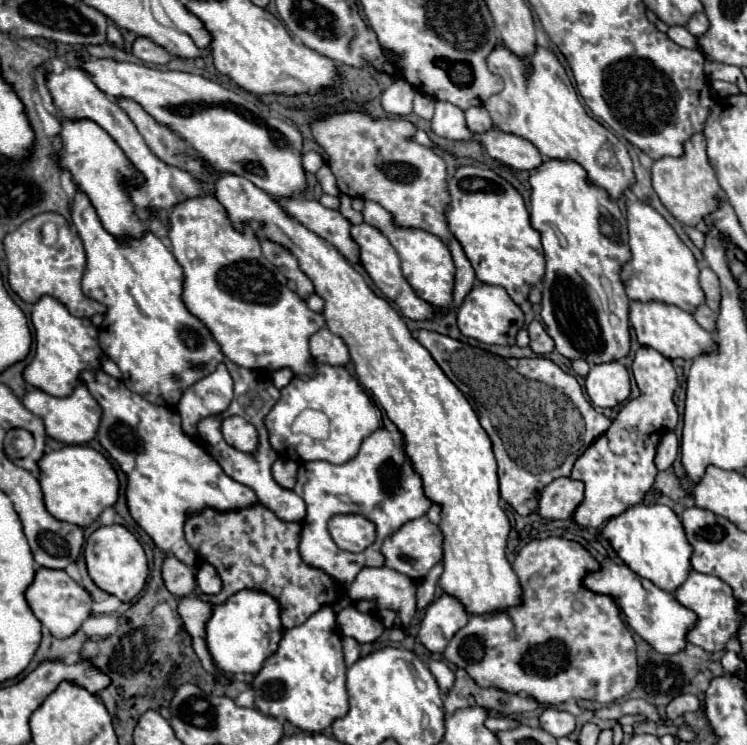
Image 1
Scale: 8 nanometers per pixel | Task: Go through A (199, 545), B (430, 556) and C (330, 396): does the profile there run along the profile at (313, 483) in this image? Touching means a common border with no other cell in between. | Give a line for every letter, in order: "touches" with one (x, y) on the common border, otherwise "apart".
A: touches (315, 567)
B: touches (394, 533)
C: touches (348, 459)

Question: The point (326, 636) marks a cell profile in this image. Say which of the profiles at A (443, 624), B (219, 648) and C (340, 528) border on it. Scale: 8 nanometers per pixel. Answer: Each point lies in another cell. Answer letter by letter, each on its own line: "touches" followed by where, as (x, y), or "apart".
A: apart
B: touches (271, 654)
C: apart

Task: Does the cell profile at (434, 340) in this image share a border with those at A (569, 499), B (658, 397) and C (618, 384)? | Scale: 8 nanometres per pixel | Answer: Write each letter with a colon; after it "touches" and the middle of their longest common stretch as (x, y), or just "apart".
A: touches (547, 485)
B: touches (589, 446)
C: touches (590, 402)

